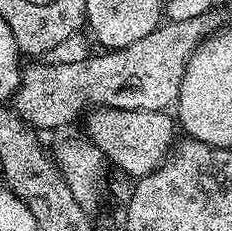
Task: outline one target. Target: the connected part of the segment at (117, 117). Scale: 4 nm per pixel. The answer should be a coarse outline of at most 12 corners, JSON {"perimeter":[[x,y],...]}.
{"perimeter":[[99,106],[85,137],[134,180],[176,142],[165,110]]}

